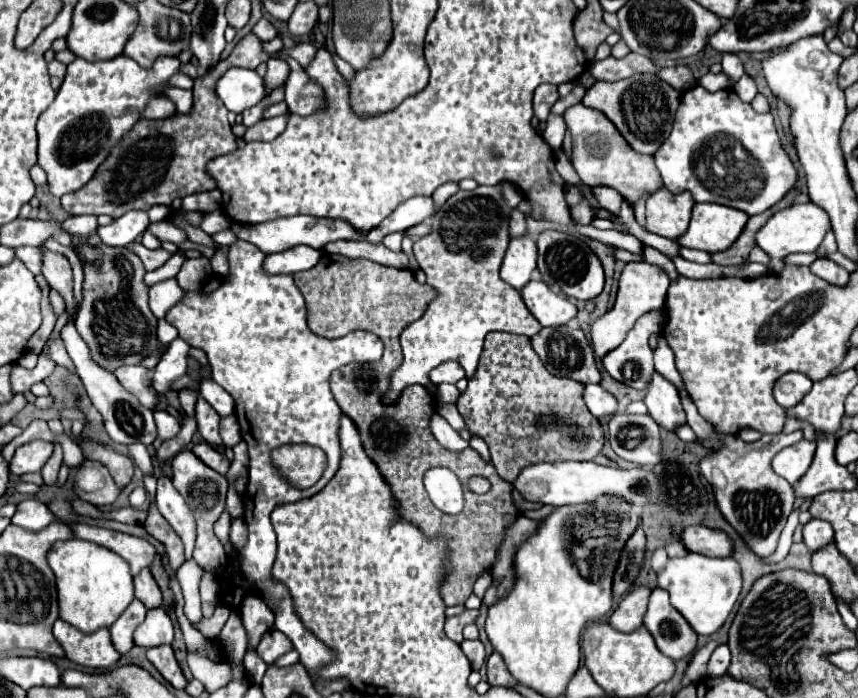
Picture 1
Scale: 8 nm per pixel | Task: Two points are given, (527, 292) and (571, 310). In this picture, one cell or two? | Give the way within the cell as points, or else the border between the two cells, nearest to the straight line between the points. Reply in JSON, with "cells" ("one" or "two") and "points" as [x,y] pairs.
{"cells":"one","points":[[536,290]]}

